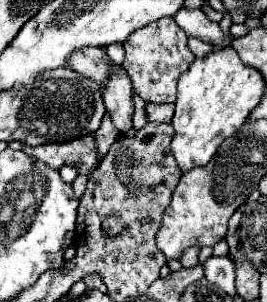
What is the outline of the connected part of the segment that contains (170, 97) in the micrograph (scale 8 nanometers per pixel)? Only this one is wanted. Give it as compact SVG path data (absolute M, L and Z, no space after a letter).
M173 17L159 19L159 23L151 23L135 35L129 35L125 47L123 69L133 81L133 91L145 103L175 103L177 99L177 81L187 71L187 67L195 61L195 55L187 47L185 31L173 21Z

